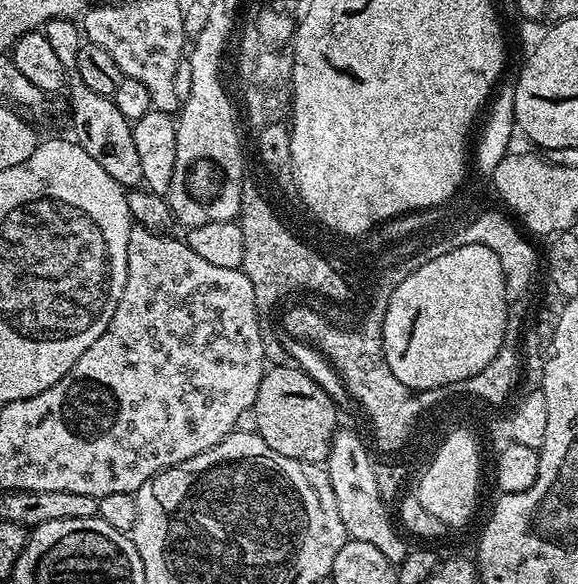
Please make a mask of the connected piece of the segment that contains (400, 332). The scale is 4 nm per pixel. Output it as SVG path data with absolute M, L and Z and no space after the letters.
M476 243L464 245L458 253L443 255L438 252L422 260L402 277L405 278L397 286L392 286L383 321L382 351L395 378L409 389L420 391L443 388L479 375L501 350L509 318L499 255L495 255L491 247Z

